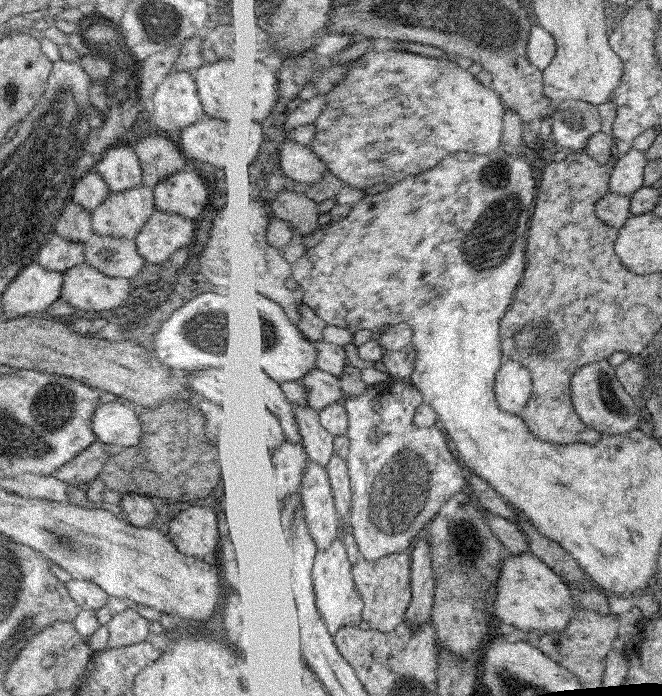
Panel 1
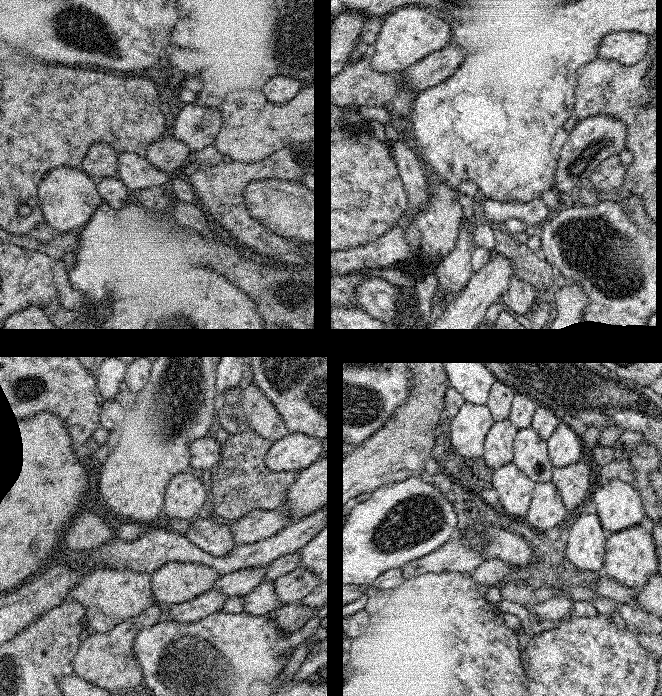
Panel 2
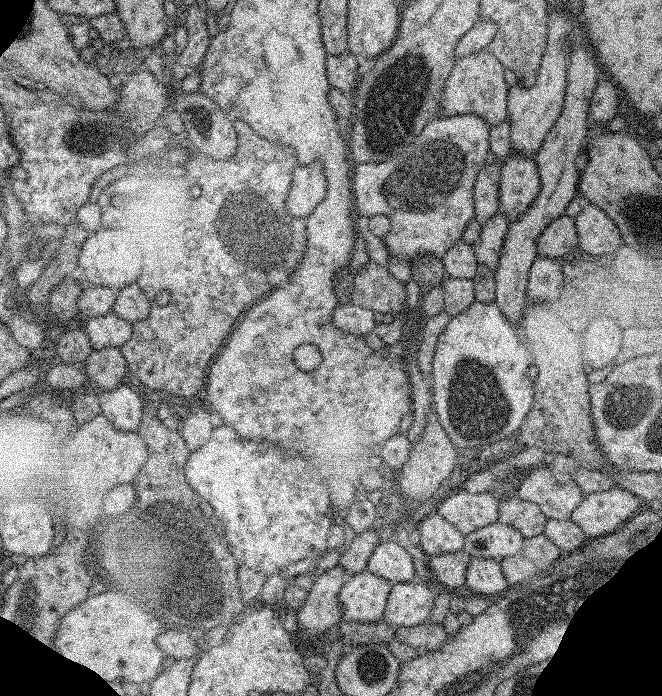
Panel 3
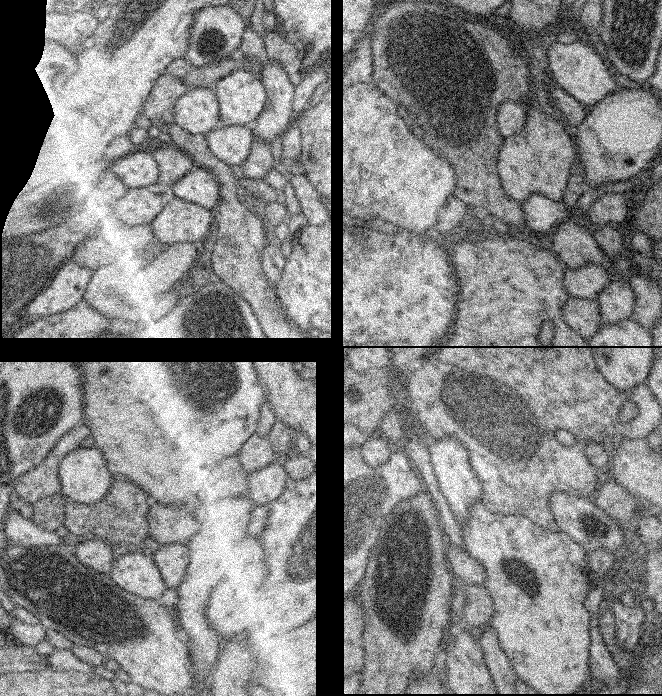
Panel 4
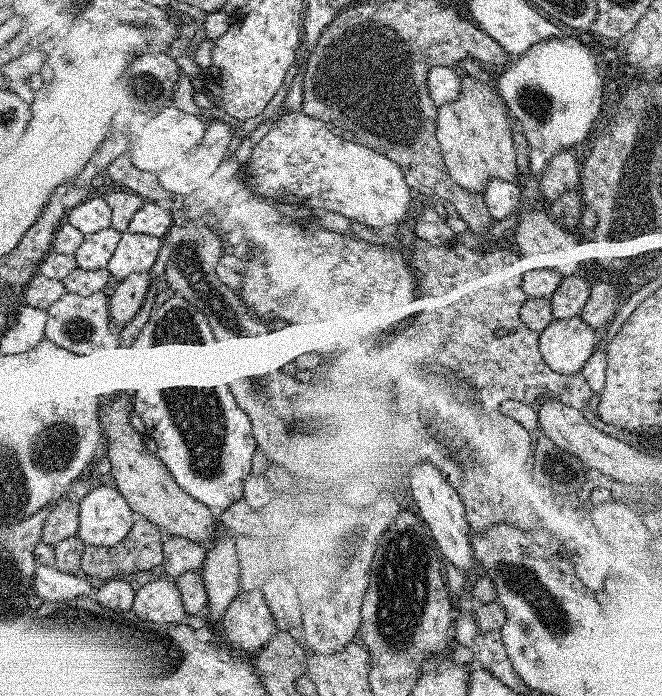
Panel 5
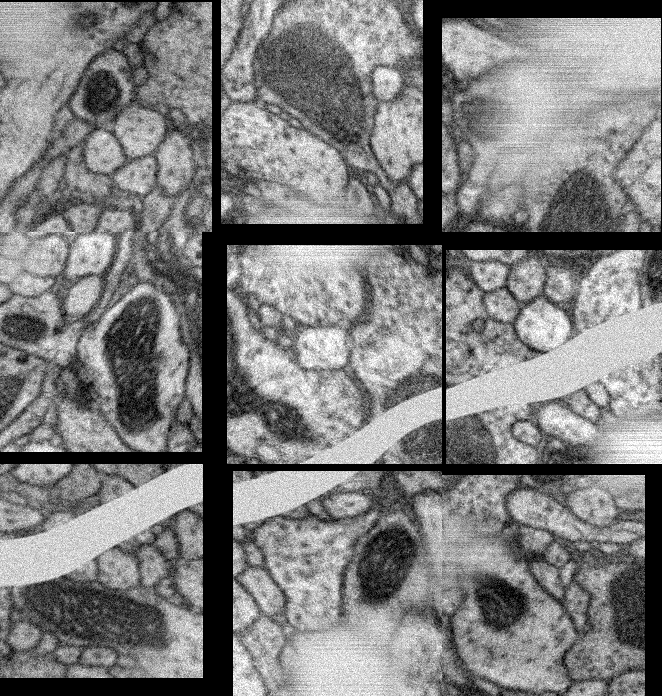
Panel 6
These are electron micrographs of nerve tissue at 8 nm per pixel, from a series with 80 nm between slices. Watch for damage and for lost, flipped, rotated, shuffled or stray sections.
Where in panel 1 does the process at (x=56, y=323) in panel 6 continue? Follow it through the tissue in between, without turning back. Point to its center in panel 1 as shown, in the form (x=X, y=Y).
(x=84, y=290)

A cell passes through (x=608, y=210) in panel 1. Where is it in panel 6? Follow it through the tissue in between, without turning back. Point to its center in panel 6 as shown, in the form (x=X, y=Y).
(x=501, y=307)

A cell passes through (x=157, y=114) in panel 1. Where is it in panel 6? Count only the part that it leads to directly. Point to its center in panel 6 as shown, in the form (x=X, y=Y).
(x=102, y=154)

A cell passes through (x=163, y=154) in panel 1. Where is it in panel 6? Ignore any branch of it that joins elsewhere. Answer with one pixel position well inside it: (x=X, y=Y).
(x=82, y=218)

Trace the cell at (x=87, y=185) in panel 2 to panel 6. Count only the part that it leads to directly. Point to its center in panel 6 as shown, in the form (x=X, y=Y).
(x=541, y=327)

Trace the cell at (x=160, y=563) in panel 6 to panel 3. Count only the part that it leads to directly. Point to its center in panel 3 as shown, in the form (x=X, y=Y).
(x=559, y=238)

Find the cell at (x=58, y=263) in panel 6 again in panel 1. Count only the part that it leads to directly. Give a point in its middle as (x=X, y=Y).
(x=123, y=215)

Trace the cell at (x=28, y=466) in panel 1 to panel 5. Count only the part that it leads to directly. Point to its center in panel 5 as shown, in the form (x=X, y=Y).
(x=26, y=445)

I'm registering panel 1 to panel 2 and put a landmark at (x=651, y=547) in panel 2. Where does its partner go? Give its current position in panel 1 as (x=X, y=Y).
(x=213, y=67)

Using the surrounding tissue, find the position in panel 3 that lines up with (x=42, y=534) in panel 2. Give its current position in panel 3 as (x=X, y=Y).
(x=612, y=75)

